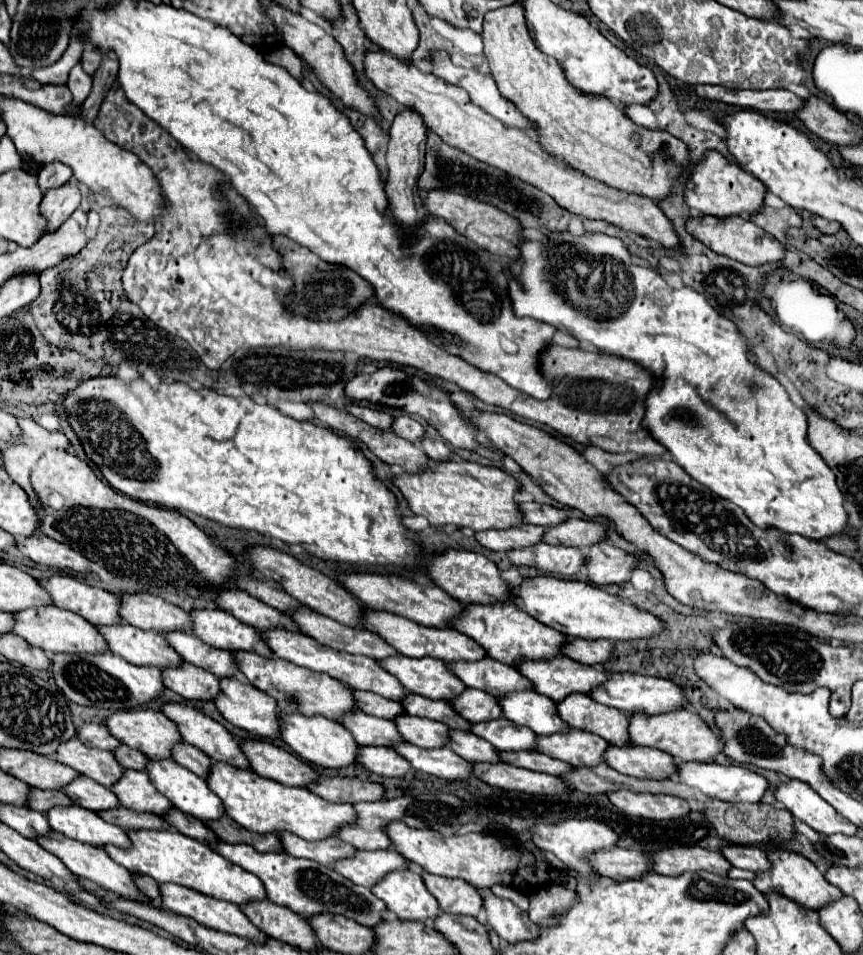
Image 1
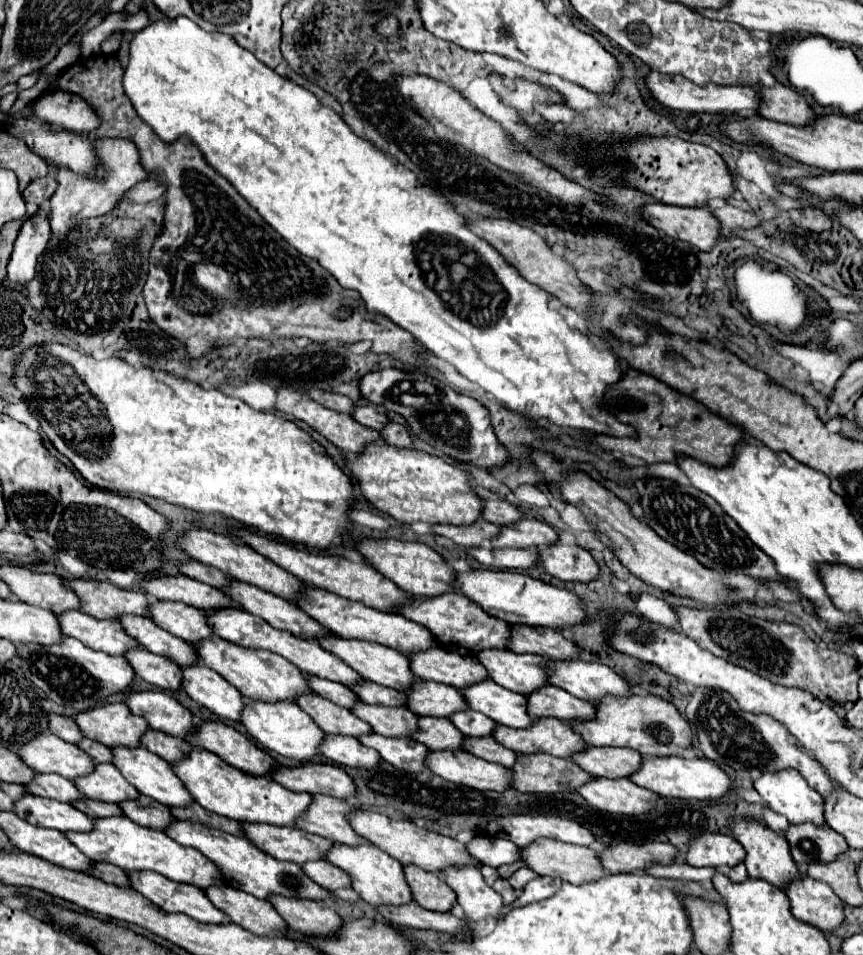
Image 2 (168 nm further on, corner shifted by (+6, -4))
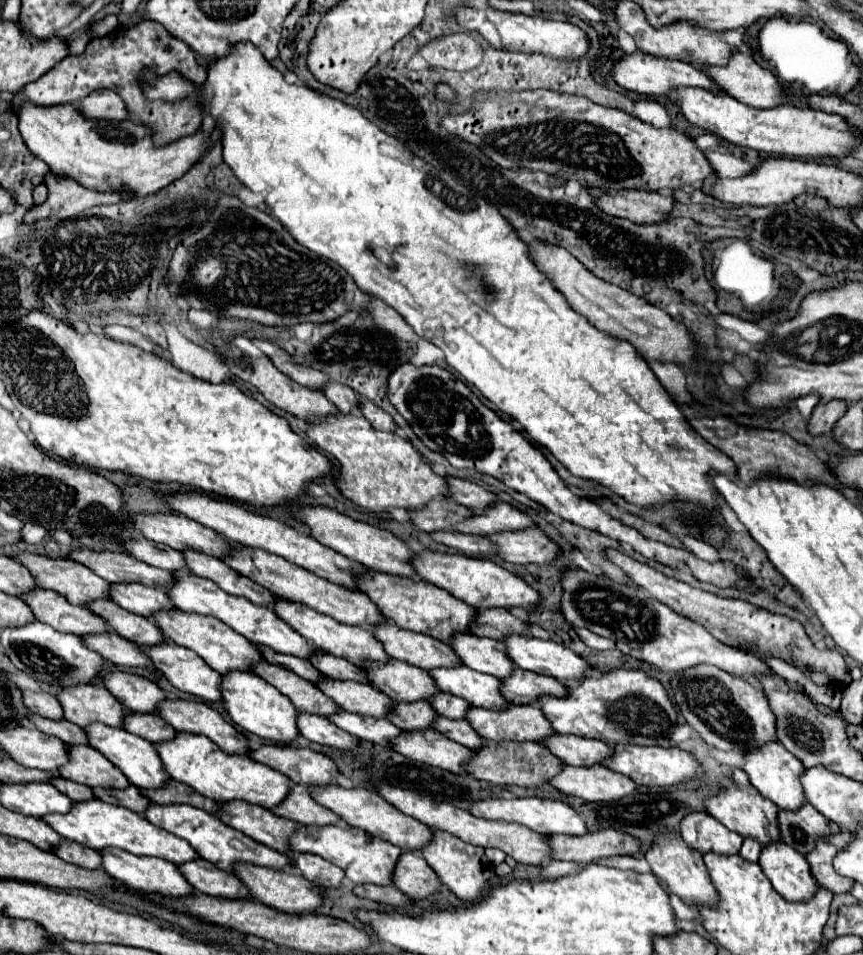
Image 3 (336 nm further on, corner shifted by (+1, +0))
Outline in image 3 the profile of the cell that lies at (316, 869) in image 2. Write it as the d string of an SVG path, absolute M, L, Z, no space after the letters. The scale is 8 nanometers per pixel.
M301 853L301 855L297 855L295 865L305 879L309 879L311 883L321 885L321 887L339 887L341 881L345 879L345 873L341 869L337 869L333 863L321 859L319 855Z

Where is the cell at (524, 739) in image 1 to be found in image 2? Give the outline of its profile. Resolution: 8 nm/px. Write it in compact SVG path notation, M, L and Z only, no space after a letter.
M472 709L452 715L450 721L468 737L488 737L488 735L494 735L494 731L498 727L496 723L492 723L492 719L488 719L486 715L480 715Z

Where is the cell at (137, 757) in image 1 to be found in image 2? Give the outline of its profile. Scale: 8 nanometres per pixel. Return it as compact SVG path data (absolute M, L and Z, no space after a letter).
M82 739L78 743L80 749L84 749L96 763L112 763L112 751L108 747L104 747L102 743L96 743L92 739Z

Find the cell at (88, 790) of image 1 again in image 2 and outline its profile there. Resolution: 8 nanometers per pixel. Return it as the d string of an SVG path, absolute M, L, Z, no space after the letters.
M38 773L32 779L32 783L26 785L26 789L32 795L56 799L56 801L62 801L62 803L74 803L74 801L80 801L80 799L86 799L84 795L80 795L80 791L76 791L74 781L68 781L60 775L42 775L42 773Z

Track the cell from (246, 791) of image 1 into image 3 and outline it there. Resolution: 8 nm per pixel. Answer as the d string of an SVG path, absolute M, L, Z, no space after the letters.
M177 733L173 739L165 743L155 743L155 747L169 777L187 783L197 793L215 801L243 799L247 803L271 809L279 805L291 789L289 779L285 779L285 775L281 775L279 771L273 771L271 767L265 767L263 763L257 763L245 755L223 753L211 739L203 735Z

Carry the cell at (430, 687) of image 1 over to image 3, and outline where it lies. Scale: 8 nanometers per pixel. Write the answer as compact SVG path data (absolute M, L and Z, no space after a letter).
M277 597L277 603L273 603L273 611L285 623L289 623L289 627L293 627L301 637L305 637L315 647L321 647L327 653L335 655L335 657L349 659L355 665L361 665L365 659L373 659L373 661L385 661L385 659L389 659L385 655L385 651L383 651L383 645L377 643L377 639L373 637L373 633L367 631L367 629L345 625L345 623L339 625L335 619L327 619L327 615L321 615L319 611L313 611L311 607L307 609L307 607L301 607L301 603L287 603L287 599L281 599L281 597Z

